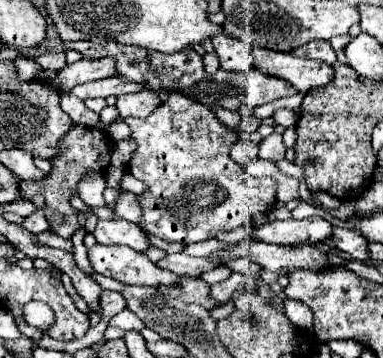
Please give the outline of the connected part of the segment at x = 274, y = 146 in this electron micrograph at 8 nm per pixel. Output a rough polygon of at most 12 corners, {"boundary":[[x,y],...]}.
{"boundary":[[273,132],[259,142],[259,158],[285,158],[281,134]]}

